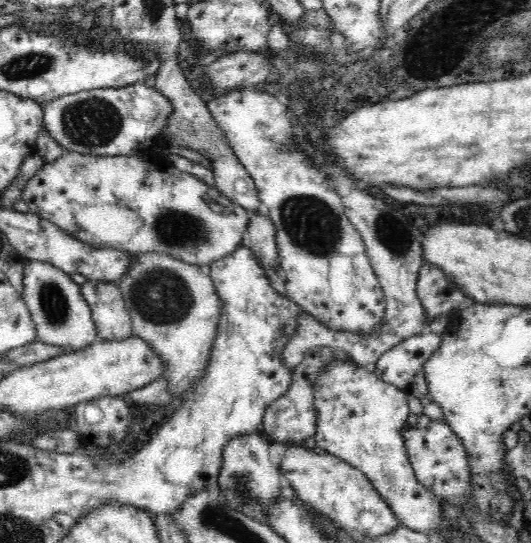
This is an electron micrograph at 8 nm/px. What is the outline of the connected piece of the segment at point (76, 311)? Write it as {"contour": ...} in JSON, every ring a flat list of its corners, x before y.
{"contour":[[24,261,24,291,22,299,30,310,31,318,36,324,37,340,55,347,65,347,69,353,86,349,96,339,97,329,91,307,82,295,80,285,70,279,70,274,43,261]]}

